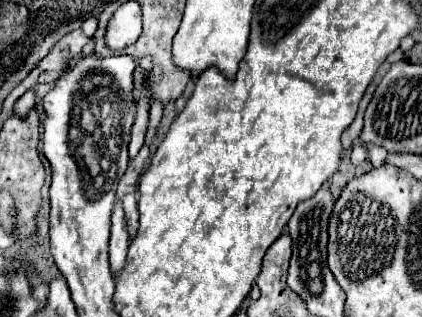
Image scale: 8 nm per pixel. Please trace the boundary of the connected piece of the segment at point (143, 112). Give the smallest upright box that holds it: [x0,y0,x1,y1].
[129,94,149,158]

